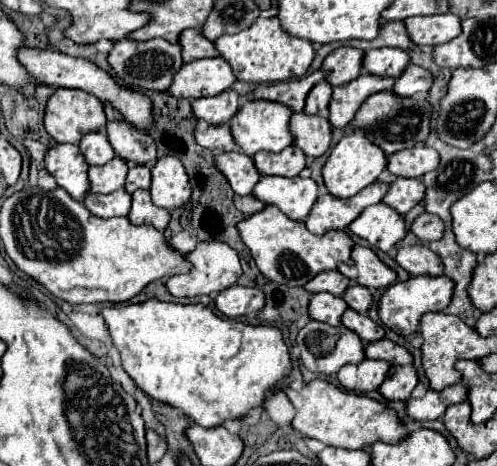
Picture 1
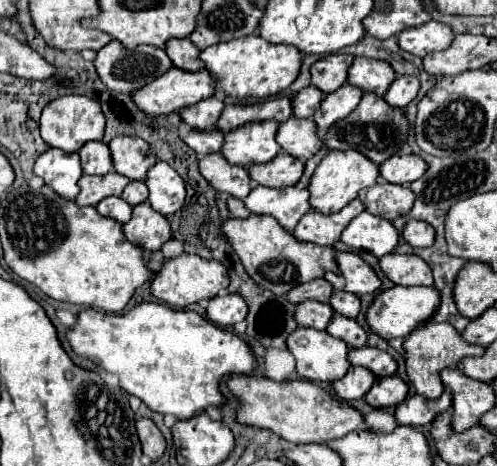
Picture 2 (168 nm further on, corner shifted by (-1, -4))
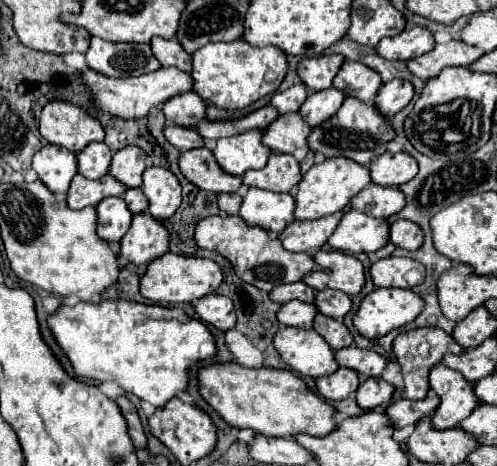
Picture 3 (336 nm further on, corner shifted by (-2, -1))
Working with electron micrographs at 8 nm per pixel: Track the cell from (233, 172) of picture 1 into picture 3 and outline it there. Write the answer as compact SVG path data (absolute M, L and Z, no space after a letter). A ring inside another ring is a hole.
M193 148L179 154L179 170L191 184L207 192L237 192L241 186L239 176L227 176L219 164L215 164L209 148Z

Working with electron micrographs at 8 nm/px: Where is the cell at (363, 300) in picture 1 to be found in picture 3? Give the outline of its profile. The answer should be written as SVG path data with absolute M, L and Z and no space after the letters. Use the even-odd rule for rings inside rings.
M321 290L315 294L315 308L333 318L333 320L343 320L345 314L351 310L351 298L343 292L335 292L335 290Z

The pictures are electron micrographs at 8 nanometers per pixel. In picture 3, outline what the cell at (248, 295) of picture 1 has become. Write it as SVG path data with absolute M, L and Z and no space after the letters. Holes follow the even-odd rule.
M209 294L199 298L195 304L195 312L203 322L215 326L217 330L227 332L235 326L235 308L231 300L227 300L227 296Z

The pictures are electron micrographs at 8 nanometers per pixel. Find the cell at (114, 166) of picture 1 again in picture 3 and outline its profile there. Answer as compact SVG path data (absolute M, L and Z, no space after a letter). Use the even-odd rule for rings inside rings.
M81 174L73 176L69 192L67 192L67 204L73 210L81 210L85 206L97 206L107 196L121 196L125 192L125 186L119 184L111 174L99 178L99 180L87 180Z

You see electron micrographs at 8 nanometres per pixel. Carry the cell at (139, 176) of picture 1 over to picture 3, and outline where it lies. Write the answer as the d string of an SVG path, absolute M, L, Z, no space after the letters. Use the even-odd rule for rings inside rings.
M129 188L125 192L125 202L133 214L141 214L147 210L147 198L143 196L141 188Z

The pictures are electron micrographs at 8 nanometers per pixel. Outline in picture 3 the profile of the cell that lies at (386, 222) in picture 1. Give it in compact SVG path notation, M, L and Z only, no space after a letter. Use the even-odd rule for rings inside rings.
M357 210L345 212L335 232L327 240L333 250L347 254L369 254L389 242L389 224L383 218L371 218Z

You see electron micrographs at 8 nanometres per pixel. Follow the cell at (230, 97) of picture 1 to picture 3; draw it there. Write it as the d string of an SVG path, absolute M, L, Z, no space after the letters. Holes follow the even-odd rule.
M183 92L177 96L171 96L163 102L163 114L167 120L179 124L179 126L195 126L205 118L203 100L195 96L195 92Z

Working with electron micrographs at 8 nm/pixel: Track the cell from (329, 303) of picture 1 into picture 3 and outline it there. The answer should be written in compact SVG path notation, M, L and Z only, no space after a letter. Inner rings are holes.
M293 300L293 302L285 302L281 306L281 310L277 312L277 322L281 326L293 326L293 328L311 330L315 314L317 314L317 308L313 304Z

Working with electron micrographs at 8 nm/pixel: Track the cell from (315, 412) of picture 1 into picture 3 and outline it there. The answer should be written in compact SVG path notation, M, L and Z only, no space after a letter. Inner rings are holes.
M235 362L211 364L197 370L197 384L201 386L199 390L201 398L233 428L251 428L263 436L279 436L279 438L289 438L299 432L309 434L309 436L327 436L329 432L335 430L335 424L333 424L335 408L329 406L317 394L313 394L305 386L305 382L299 376L295 376L291 370L277 370L269 366L245 368Z

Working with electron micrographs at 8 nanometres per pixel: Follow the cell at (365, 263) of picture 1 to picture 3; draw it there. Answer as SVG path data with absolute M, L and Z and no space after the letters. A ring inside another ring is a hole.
M319 250L313 256L313 260L323 268L313 272L323 272L323 276L329 276L327 286L330 289L341 290L349 296L361 292L365 284L365 274L363 274L363 264L355 256L337 250Z

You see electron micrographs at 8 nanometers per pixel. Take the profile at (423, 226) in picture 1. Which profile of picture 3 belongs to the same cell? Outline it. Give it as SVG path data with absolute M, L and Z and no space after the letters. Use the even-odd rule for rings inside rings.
M397 220L391 224L391 230L389 230L389 242L393 242L395 246L399 248L405 248L405 250L415 250L421 246L423 242L423 236L421 236L421 228L415 224L415 222L409 222L409 220Z

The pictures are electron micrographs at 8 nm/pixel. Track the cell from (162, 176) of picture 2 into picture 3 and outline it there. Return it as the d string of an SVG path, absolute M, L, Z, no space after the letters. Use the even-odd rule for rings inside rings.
M147 168L143 172L141 190L149 200L149 214L155 220L165 220L173 216L181 204L181 184L167 168Z

